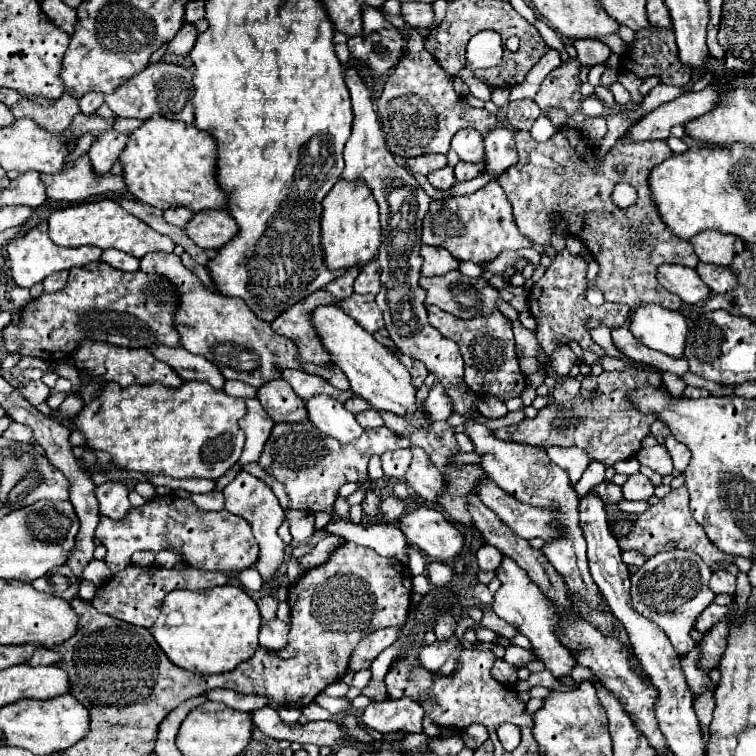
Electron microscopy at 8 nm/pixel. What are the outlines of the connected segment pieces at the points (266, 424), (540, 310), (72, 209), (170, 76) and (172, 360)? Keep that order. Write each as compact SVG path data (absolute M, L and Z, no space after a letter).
M257 396L255 398L247 398L245 404L247 404L247 414L239 420L239 426L241 426L241 430L247 436L243 454L241 454L239 462L225 476L222 476L216 481L214 491L222 491L231 482L231 478L235 478L235 474L241 470L243 464L257 462L259 460L261 450L263 450L263 444L267 442L267 438L271 434L271 428L275 426L275 422L265 414L265 410L263 410L261 402L257 400Z
M567 250L559 252L557 258L551 262L551 266L545 270L543 278L539 282L533 284L531 292L529 292L529 312L533 314L535 322L537 322L537 340L541 344L541 348L545 350L547 356L551 356L555 350L559 350L559 346L563 346L569 340L577 340L581 348L585 350L593 350L599 356L605 356L605 350L593 342L589 328L585 326L587 320L599 320L601 326L609 326L609 328L619 328L627 322L631 308L623 306L623 304L615 304L615 302L605 302L603 306L591 306L585 300L585 288L587 288L587 262L579 256L569 254Z
M99 200L99 202L87 202L79 206L69 206L63 210L55 210L49 216L49 236L59 246L97 246L101 250L117 248L121 252L127 252L131 256L143 258L149 252L163 250L173 252L175 244L169 236L163 236L149 228L145 222L129 214L125 208L121 208L113 200Z
M155 62L147 66L143 72L131 76L119 90L111 92L105 96L105 104L121 118L139 118L147 120L153 114L159 114L169 120L183 120L183 122L193 122L193 72L179 64L173 62Z
M155 346L151 348L151 352L155 354L155 358L163 360L165 364L169 364L183 380L197 380L197 382L207 382L217 390L223 390L225 386L225 378L223 374L219 374L219 368L215 368L211 362L207 362L207 358L203 356L195 356L191 352L187 352L185 348L167 348L167 346Z

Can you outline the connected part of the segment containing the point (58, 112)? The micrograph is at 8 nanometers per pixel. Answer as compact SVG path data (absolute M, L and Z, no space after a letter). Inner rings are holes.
M63 94L53 106L41 106L29 100L21 100L17 106L11 106L11 110L15 118L31 118L43 130L51 130L51 134L61 134L79 112L79 104L75 98L71 98L71 94Z

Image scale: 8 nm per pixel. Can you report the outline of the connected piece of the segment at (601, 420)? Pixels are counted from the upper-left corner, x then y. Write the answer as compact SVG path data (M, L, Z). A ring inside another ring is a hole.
M627 368L623 372L601 372L599 376L587 376L581 386L581 396L571 402L553 402L537 412L535 418L523 418L519 424L509 428L499 428L497 438L511 442L525 442L539 448L549 446L579 446L591 460L597 460L605 466L613 466L619 460L633 458L641 450L643 438L649 434L649 426L657 420L657 414L643 414L629 400L629 392L643 386L663 388L663 380L657 372L645 372ZM597 388L597 394L591 396L591 390Z

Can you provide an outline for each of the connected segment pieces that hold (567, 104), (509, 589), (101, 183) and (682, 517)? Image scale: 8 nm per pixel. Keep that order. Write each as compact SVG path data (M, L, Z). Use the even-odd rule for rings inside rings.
M577 60L563 62L555 68L541 84L535 102L541 110L547 108L561 108L569 116L581 108L581 80L579 80L581 64Z
M503 556L495 574L501 580L501 588L495 594L493 612L497 616L501 616L503 620L507 620L509 624L515 624L519 628L519 632L531 640L533 650L537 652L541 662L547 666L547 670L551 670L551 674L555 678L567 676L571 672L571 668L575 666L575 658L555 636L555 626L559 620L559 618L555 618L555 606L551 602L547 602L547 598L541 594L539 586L535 582L531 582L531 578L527 578L527 572L517 562L513 562L513 558Z
M89 154L69 162L59 174L43 174L43 184L51 200L85 200L89 196L127 190L121 174L97 174L89 162Z
M677 488L671 490L665 498L661 498L659 504L651 506L645 514L635 514L635 526L629 532L627 538L619 540L621 550L641 550L647 558L663 552L665 542L675 540L677 548L687 548L693 550L695 554L699 554L709 566L713 566L715 562L733 562L731 556L723 554L717 546L711 546L711 540L707 538L707 534L703 534L703 526L699 526L695 522L695 518L691 518L691 508L689 508L689 498L687 498L687 488Z

